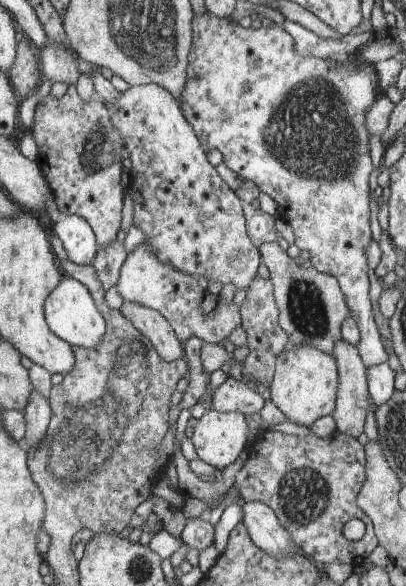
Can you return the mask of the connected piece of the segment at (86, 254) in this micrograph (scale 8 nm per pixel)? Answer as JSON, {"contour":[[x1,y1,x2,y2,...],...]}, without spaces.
{"contour":[[61,215,54,232,63,242,68,259,78,265,92,264,101,247,91,223,79,215]]}

